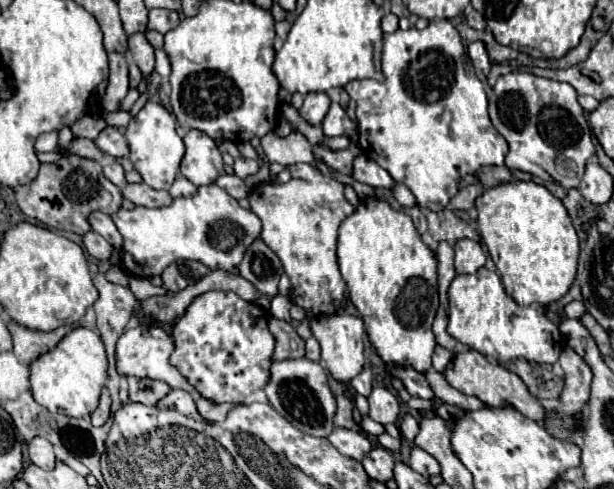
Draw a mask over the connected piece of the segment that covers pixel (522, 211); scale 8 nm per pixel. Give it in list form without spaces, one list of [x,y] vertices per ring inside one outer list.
[[[502,183],[476,199],[478,231],[488,247],[506,293],[518,305],[548,305],[562,299],[576,277],[578,235],[568,211],[546,187],[536,183]]]

